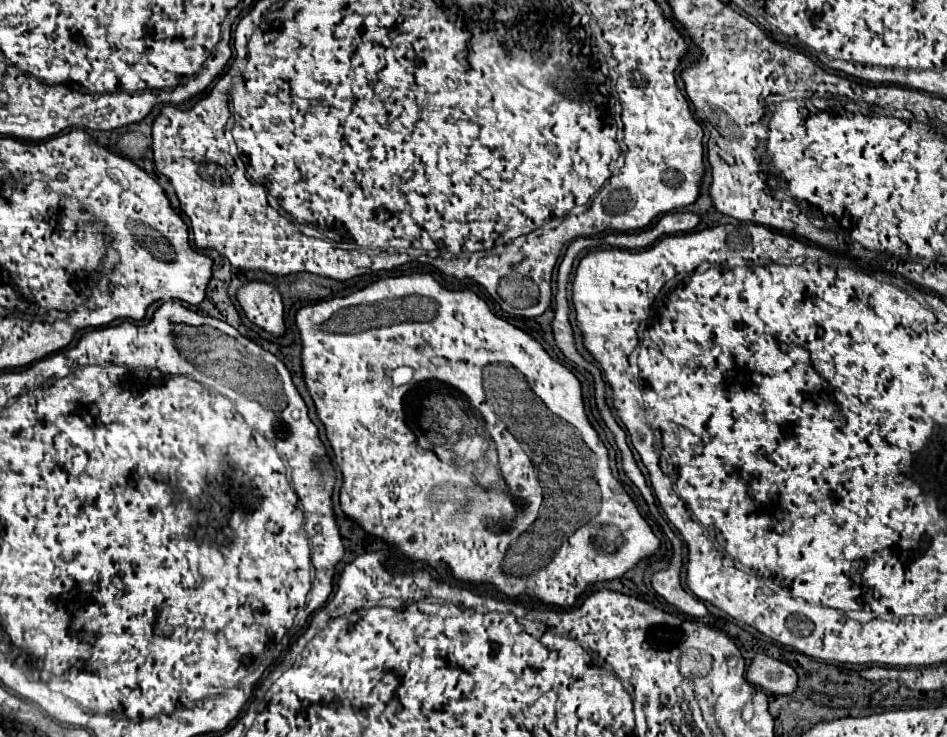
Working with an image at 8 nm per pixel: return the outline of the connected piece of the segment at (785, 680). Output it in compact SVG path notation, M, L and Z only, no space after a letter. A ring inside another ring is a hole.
M755 654L747 670L747 680L779 696L791 696L799 684L797 672L789 664L767 654Z

